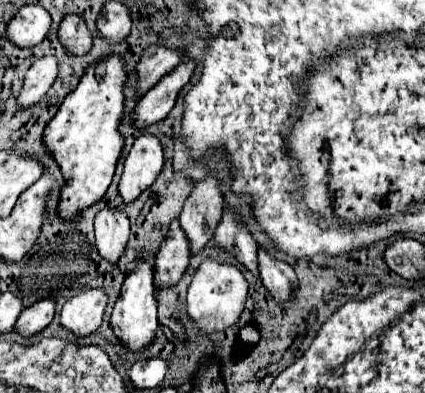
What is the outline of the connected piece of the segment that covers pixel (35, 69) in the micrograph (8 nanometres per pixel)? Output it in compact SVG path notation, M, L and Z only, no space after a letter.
M44 56L30 66L24 78L22 92L18 96L18 106L28 108L38 104L44 98L44 94L56 80L56 66L58 66L58 58L52 56Z

